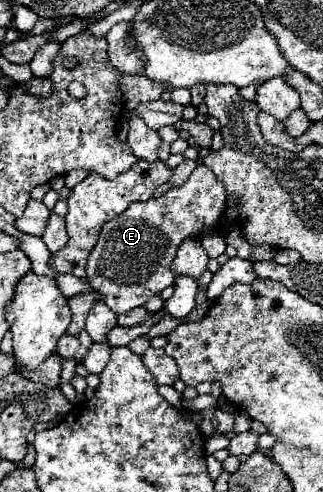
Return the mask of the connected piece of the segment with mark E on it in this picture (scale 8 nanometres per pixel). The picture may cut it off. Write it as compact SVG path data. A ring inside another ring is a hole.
M200 164L192 176L188 178L186 184L168 190L160 198L150 198L148 202L134 202L130 204L120 216L110 220L108 224L102 226L100 238L88 258L88 282L94 290L98 290L106 304L112 308L114 314L124 314L130 312L136 306L144 306L150 296L160 294L166 286L174 284L174 272L170 270L170 264L176 256L176 250L180 242L184 242L190 236L204 236L204 234L216 234L222 232L220 226L220 216L224 212L224 202L226 202L226 190L224 186L216 180L214 172L208 170L208 166Z

